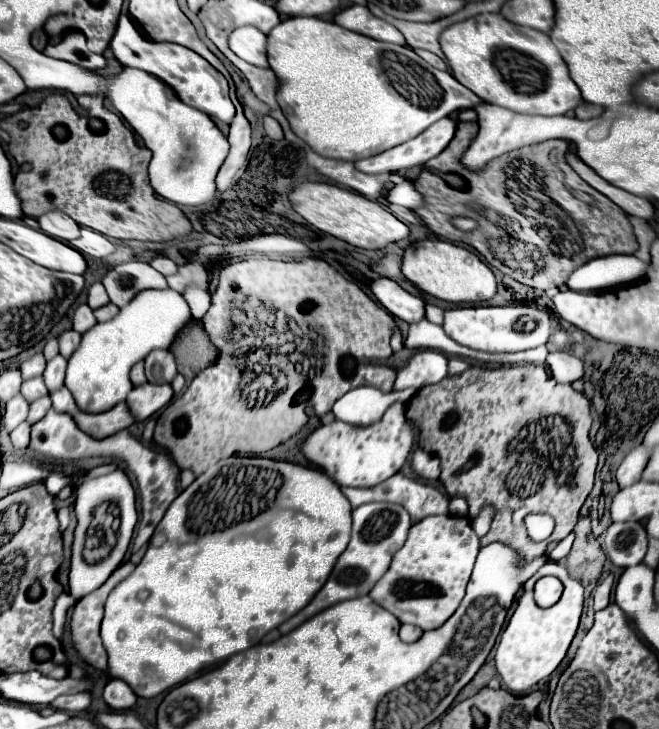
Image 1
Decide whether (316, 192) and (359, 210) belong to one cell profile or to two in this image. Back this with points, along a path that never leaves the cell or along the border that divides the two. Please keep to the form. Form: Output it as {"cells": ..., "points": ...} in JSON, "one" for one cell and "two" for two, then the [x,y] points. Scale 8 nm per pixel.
{"cells":"one","points":[[338,203]]}

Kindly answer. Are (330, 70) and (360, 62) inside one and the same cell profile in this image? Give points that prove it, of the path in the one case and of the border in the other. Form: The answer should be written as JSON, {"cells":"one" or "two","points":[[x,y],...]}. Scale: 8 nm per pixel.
{"cells":"one","points":[[345,66]]}

